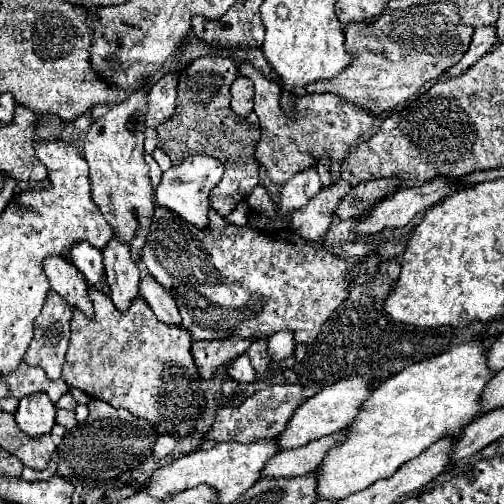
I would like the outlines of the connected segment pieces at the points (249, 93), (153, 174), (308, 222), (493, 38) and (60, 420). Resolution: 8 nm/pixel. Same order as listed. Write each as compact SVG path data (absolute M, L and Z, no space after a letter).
M241 76L231 86L231 108L237 116L247 118L253 112L253 84L249 78Z
M145 154L145 162L149 164L149 178L151 178L151 184L155 186L159 180L161 180L161 168L159 168L159 164L153 160L153 156L151 154Z
M337 180L329 188L323 188L303 208L299 208L291 214L293 230L299 232L299 236L303 236L309 242L321 238L331 226L337 204L349 190L351 190L351 186L345 180Z
M477 28L475 34L473 34L473 42L469 46L469 50L465 52L465 56L449 70L443 74L443 78L453 78L453 76L459 76L459 72L467 70L471 64L475 64L475 60L479 60L481 56L485 56L495 44L499 42L497 38L497 28Z
M57 410L57 424L65 426L67 430L71 430L73 426L77 426L75 412L73 410Z

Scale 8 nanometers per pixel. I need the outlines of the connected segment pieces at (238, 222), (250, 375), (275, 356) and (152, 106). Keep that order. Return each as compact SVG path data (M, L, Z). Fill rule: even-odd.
M246 201L238 204L236 209L228 216L225 217L225 222L229 225L244 227L249 220L249 207Z
M247 354L231 360L231 364L227 364L227 374L237 382L257 382L259 380L259 376L257 376L255 368L251 366L251 360Z
M281 330L281 332L275 332L275 334L269 338L267 352L269 352L271 360L279 362L279 360L291 356L291 354L293 354L293 348L295 348L293 334L287 332L287 330Z
M171 72L159 78L151 88L147 96L147 116L145 116L145 126L157 128L163 120L175 112L175 100L177 100L177 80L171 78Z

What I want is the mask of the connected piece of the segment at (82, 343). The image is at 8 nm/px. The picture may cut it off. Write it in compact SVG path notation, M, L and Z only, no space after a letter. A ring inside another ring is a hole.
M89 288L89 296L95 306L95 318L87 318L83 316L83 312L73 310L71 340L61 378L69 386L81 388L91 398L99 398L111 404L113 408L127 408L133 416L143 416L151 420L151 424L155 424L155 428L159 428L159 432L163 434L171 434L175 438L189 436L195 422L201 418L201 400L203 400L203 394L199 392L201 380L199 374L195 372L195 362L191 360L191 334L183 328L159 322L143 298L137 298L127 312L119 312L107 294ZM117 360L125 362L125 382L121 380L121 362L115 364Z

